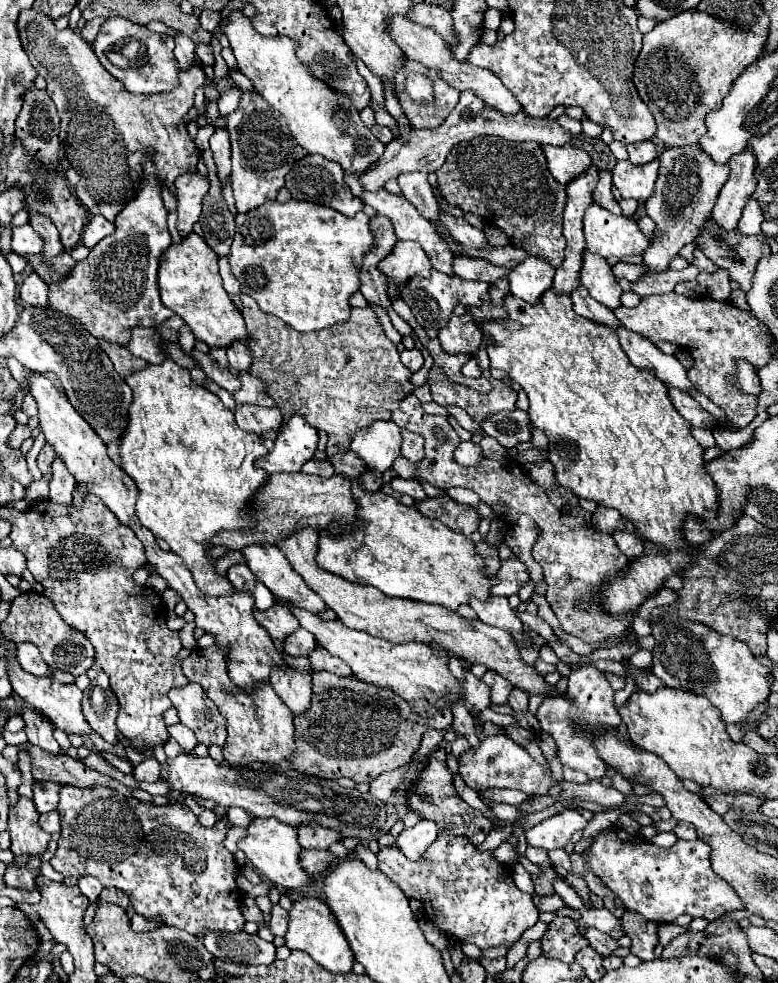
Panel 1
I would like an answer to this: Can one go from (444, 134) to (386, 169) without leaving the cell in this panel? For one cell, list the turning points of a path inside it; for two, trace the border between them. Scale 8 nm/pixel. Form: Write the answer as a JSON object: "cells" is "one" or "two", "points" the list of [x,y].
{"cells":"one","points":[[416,153]]}

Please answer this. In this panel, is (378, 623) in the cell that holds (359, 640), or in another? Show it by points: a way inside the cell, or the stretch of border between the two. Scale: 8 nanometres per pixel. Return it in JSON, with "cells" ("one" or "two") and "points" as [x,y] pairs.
{"cells":"two","points":[[337,618],[341,619],[351,629],[366,631],[369,635],[387,639],[391,643],[415,642],[429,644]]}

